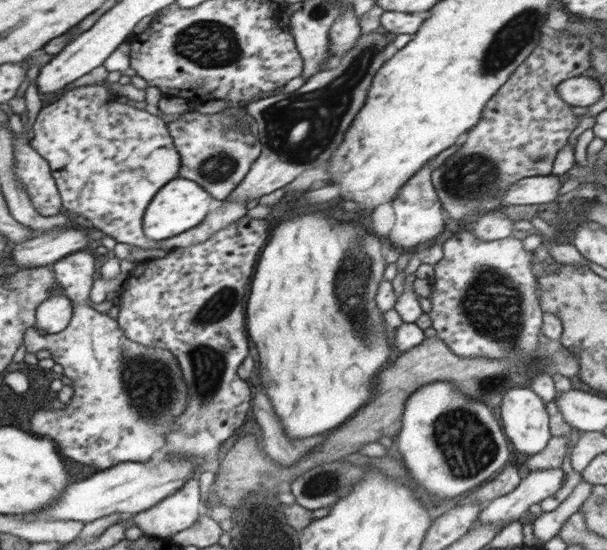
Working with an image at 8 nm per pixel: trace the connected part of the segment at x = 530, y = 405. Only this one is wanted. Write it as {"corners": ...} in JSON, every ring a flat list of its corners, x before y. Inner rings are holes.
{"corners":[[515,386,509,390,504,390,501,422,503,422,506,437,509,438,509,444,515,447,519,453,529,456,539,454,547,447,552,438,546,404,530,388]]}

